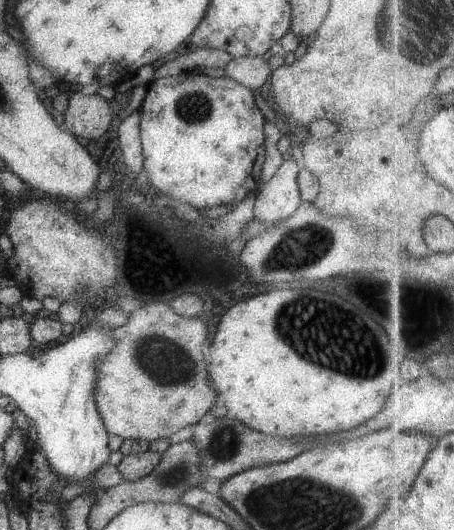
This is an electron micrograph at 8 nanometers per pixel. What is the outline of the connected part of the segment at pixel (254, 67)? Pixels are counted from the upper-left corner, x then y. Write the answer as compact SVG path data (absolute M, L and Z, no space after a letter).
M261 56L231 58L222 70L225 77L252 91L265 89L271 72Z

